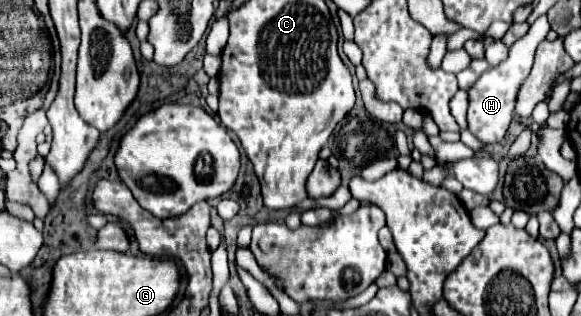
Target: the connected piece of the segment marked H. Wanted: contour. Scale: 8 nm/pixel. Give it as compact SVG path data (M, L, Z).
M537 18L529 32L519 38L511 48L509 48L509 58L499 64L497 68L489 68L479 82L469 90L469 110L467 110L467 130L477 136L483 144L495 144L501 142L511 120L513 120L513 104L517 96L517 88L521 80L529 74L529 68L533 64L533 52L541 40L545 40L547 32L551 30L547 18Z

